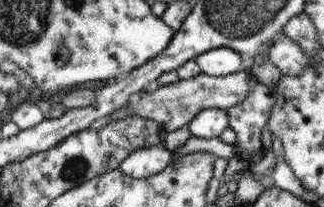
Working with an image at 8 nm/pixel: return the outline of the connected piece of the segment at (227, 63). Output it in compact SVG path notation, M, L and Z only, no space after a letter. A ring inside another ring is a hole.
M228 47L210 50L200 56L194 56L194 59L201 73L212 77L229 76L239 72L242 61L241 55Z

